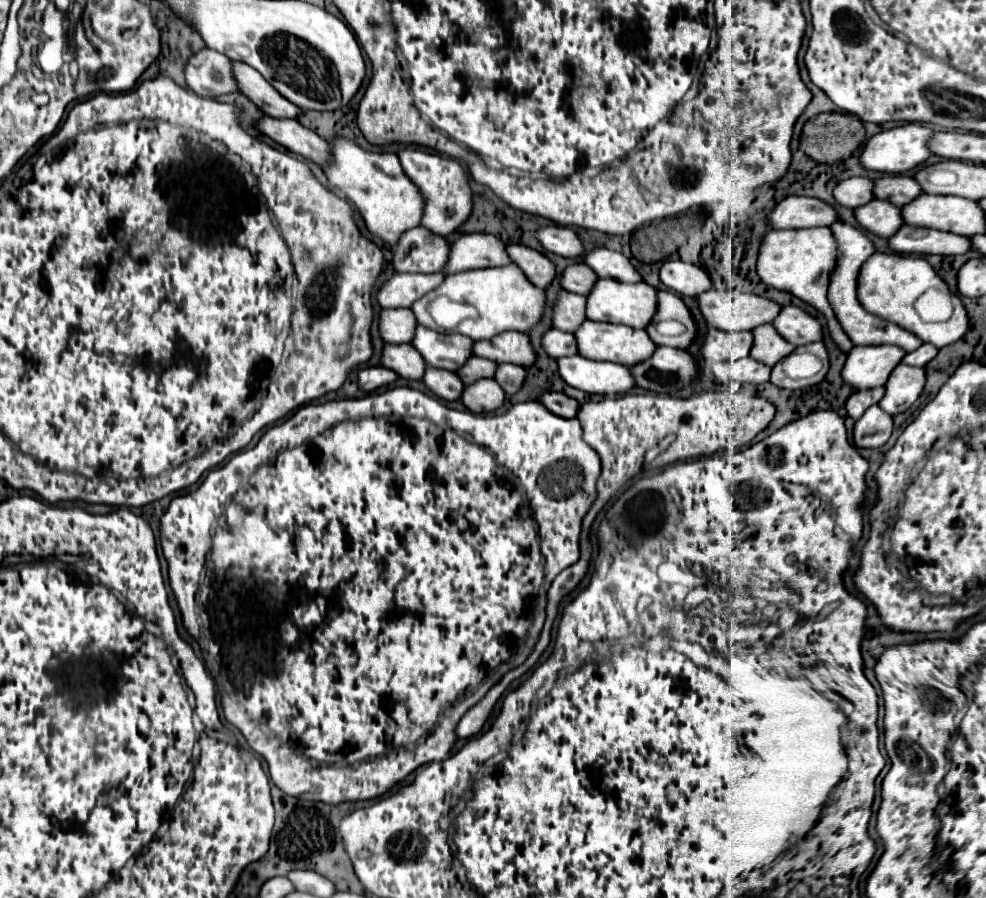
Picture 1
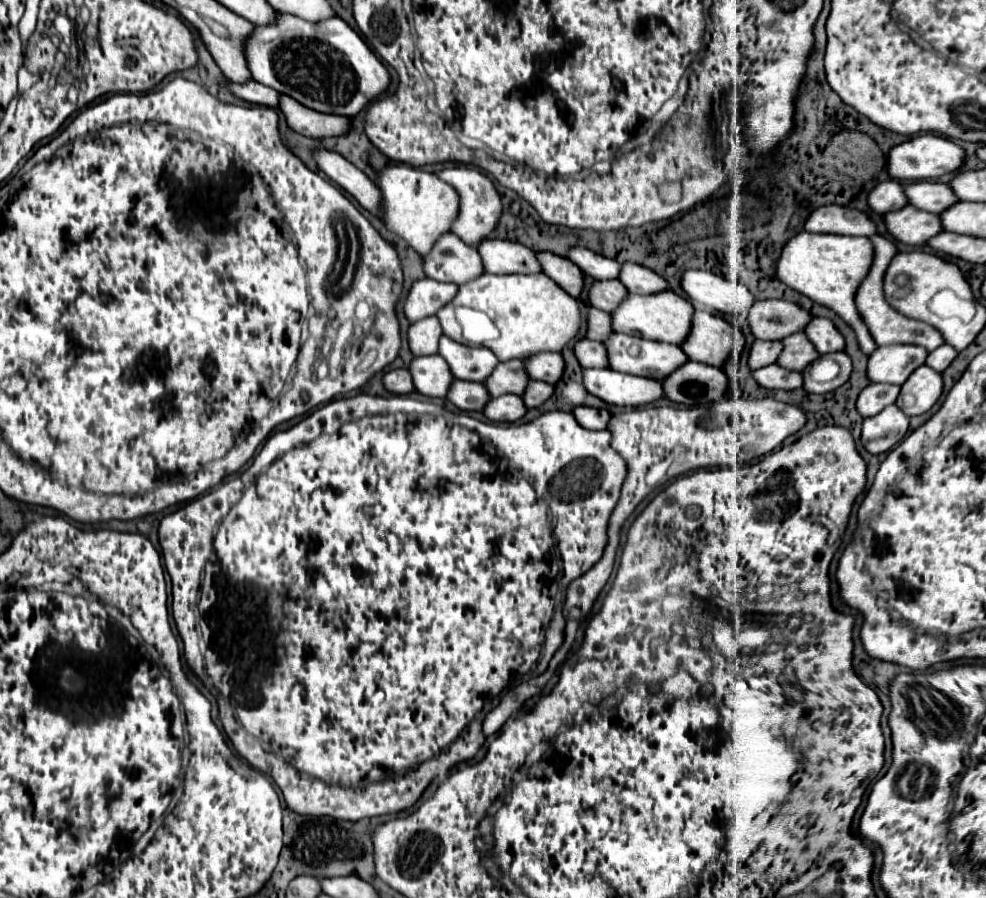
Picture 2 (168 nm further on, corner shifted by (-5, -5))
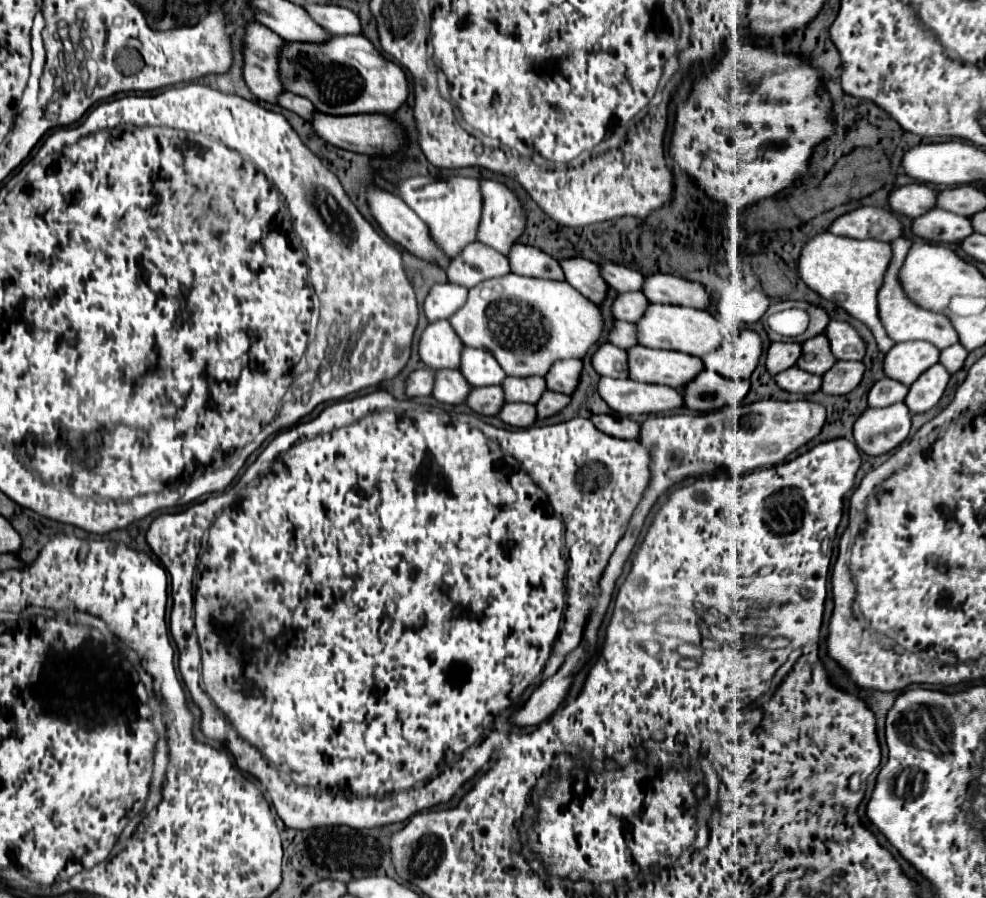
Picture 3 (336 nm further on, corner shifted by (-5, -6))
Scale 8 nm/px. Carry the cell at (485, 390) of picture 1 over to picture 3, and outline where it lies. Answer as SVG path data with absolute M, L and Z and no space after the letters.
M504 404L498 414L506 424L514 428L528 428L536 422L536 410L532 404Z

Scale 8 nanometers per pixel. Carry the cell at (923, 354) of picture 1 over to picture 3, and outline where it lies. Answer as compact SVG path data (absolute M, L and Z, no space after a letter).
M954 344L954 346L948 346L942 350L940 354L940 364L950 372L958 372L962 366L964 366L964 360L968 356L968 350L962 346L962 344Z

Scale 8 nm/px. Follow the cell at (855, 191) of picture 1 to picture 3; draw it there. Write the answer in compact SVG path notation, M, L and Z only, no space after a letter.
M910 184L890 194L890 208L898 214L918 218L938 204L938 190L928 184Z

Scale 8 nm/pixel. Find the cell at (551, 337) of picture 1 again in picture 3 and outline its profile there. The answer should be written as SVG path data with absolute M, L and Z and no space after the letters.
M606 342L598 348L598 352L592 358L592 364L600 376L610 378L628 378L628 362L626 362L626 350Z

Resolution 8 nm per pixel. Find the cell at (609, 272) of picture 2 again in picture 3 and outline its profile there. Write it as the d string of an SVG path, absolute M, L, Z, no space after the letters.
M600 264L602 266L602 276L608 282L610 288L618 290L618 292L636 292L642 290L642 274L620 266L620 264Z

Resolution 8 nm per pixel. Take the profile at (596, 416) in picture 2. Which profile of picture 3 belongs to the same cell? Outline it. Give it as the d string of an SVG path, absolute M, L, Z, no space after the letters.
M598 414L598 416L592 416L592 422L598 430L602 430L604 434L610 434L614 438L638 440L638 434L640 434L640 422L630 420L628 416Z

